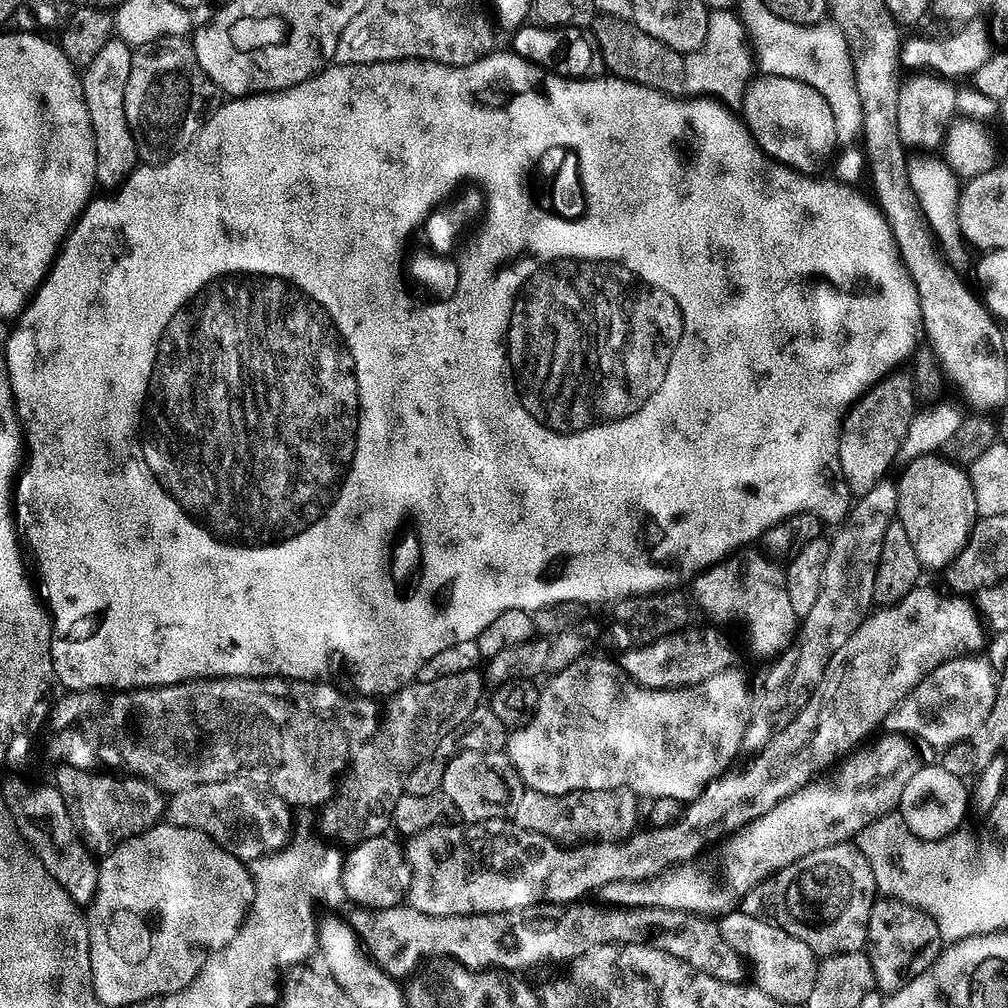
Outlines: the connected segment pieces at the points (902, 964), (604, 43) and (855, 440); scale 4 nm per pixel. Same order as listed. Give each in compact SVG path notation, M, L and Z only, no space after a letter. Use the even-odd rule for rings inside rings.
M878 898L873 902L868 923L866 955L872 961L877 989L881 988L885 994L891 994L905 988L932 966L941 951L940 931L930 914L901 900Z
M601 15L594 25L594 44L598 49L599 59L600 56L604 59L611 75L619 76L621 80L633 80L635 84L653 88L666 96L680 98L687 93L685 57L670 50L666 42L650 38L650 34L632 23L631 19Z
M892 370L861 393L844 412L840 421L838 462L853 497L865 496L889 475L892 463L901 455L903 439L918 409L913 377L906 371Z

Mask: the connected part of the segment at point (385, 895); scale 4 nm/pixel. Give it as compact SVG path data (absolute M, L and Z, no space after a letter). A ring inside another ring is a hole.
M385 834L370 838L355 845L352 852L343 859L343 872L340 880L344 884L344 894L349 901L366 908L386 908L405 903L412 882L412 867L408 864L405 849L400 848Z

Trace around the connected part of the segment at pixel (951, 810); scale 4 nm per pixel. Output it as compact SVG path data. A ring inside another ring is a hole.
M925 763L918 770L918 775L912 778L908 785L908 792L904 792L898 797L898 815L906 822L906 826L918 838L923 840L940 840L943 836L949 836L950 833L957 831L960 824L968 816L968 798L970 802L969 785L950 774L943 763L936 764Z

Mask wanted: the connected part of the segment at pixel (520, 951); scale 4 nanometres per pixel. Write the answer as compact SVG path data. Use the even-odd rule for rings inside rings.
M576 902L563 910L556 906L538 906L523 912L496 912L489 920L422 914L411 925L424 928L420 941L425 945L425 957L432 957L441 944L447 954L456 959L453 961L457 965L471 970L503 970L508 974L520 974L523 968L532 968L547 960L570 962L599 944L645 944L666 950L666 954L674 954L674 958L682 958L682 962L722 982L739 984L745 979L746 960L722 938L722 930L715 919L699 912L680 912L657 906L614 906L608 911L593 912L584 902Z

